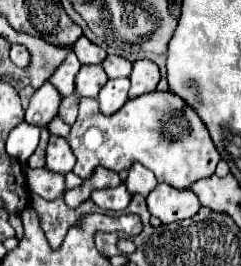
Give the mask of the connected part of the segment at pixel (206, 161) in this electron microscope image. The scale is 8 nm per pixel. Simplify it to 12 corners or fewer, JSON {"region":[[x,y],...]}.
{"region":[[153,90],[111,116],[79,98],[73,172],[133,162],[189,188],[221,160],[181,96]]}

